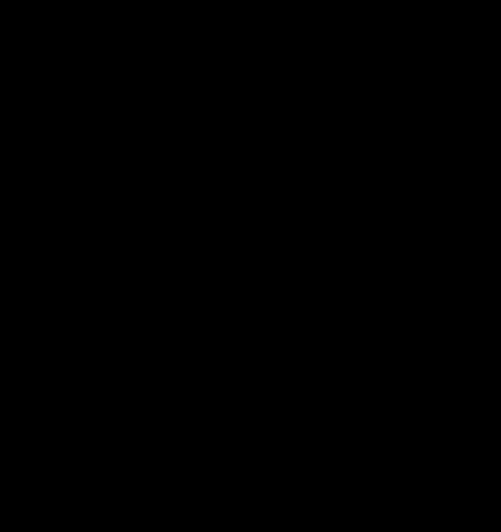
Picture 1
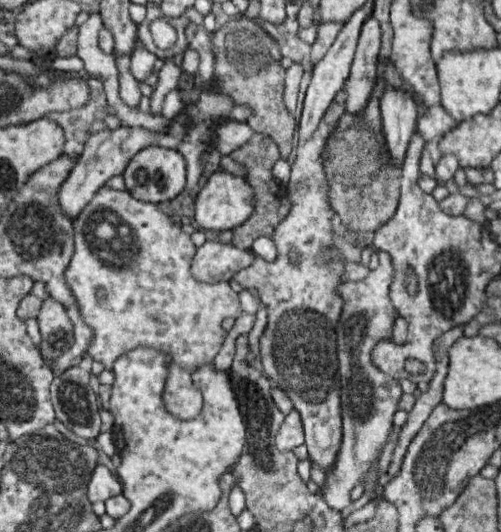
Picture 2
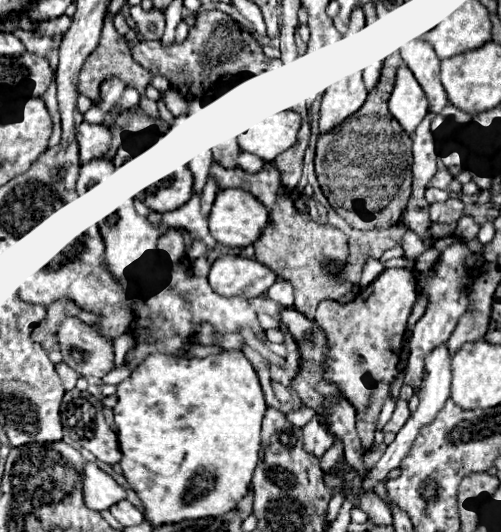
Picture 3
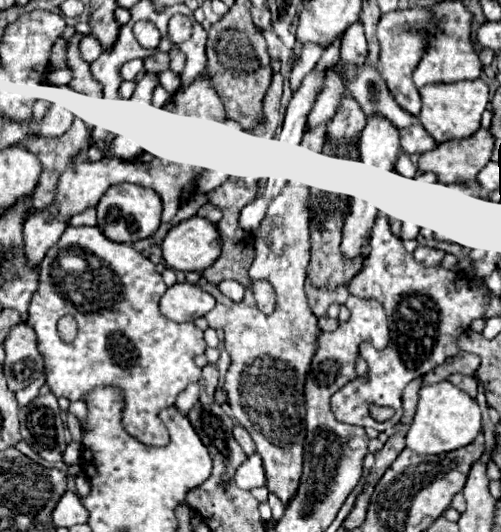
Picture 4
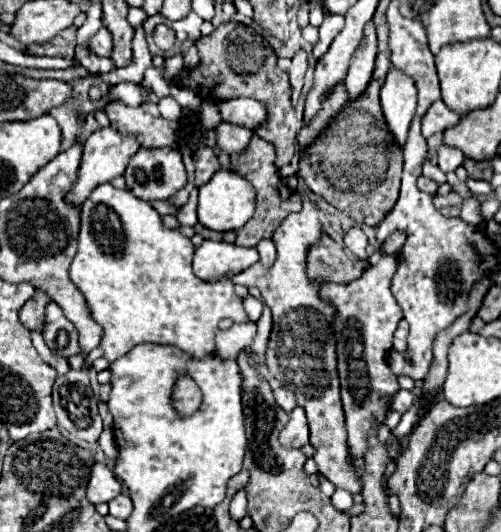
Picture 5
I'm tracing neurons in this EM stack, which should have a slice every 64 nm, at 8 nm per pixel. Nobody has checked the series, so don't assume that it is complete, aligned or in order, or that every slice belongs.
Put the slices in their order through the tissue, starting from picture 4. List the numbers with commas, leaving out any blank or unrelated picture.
4, 2, 5, 3

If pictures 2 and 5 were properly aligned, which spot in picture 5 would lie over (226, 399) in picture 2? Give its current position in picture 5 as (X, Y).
(227, 398)

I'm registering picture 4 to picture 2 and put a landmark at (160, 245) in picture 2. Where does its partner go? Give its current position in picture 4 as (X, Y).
(129, 283)

